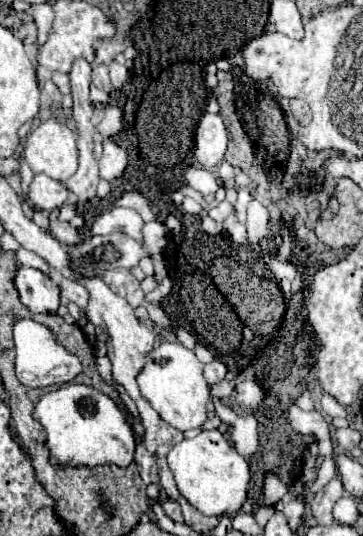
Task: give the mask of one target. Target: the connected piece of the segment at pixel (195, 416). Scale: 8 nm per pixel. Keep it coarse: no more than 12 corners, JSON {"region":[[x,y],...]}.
{"region":[[158,344],[138,376],[142,396],[178,430],[200,428],[210,400],[202,362]]}

